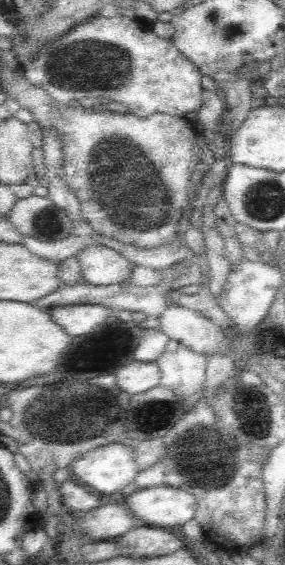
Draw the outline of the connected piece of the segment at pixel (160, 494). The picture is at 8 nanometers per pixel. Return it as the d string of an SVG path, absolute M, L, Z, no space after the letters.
M170 485L138 489L122 503L136 519L154 527L184 527L190 519L194 519L196 513L194 497Z

